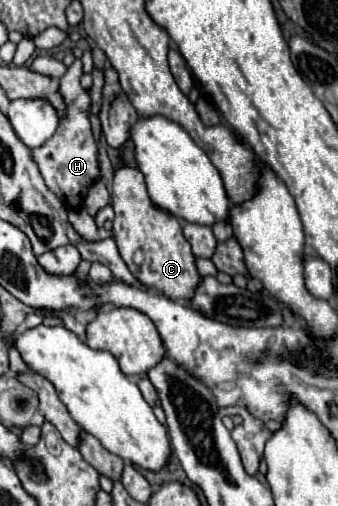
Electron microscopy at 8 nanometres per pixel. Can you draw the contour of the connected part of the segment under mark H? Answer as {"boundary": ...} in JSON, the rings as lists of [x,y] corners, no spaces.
{"boundary":[[[74,60],[68,72],[60,78],[60,92],[66,100],[66,120],[62,120],[56,134],[42,146],[32,150],[32,158],[36,160],[40,174],[44,176],[46,186],[70,208],[82,206],[88,186],[98,178],[98,146],[92,138],[88,108],[90,108],[90,94],[80,86],[82,76],[82,60]]]}

